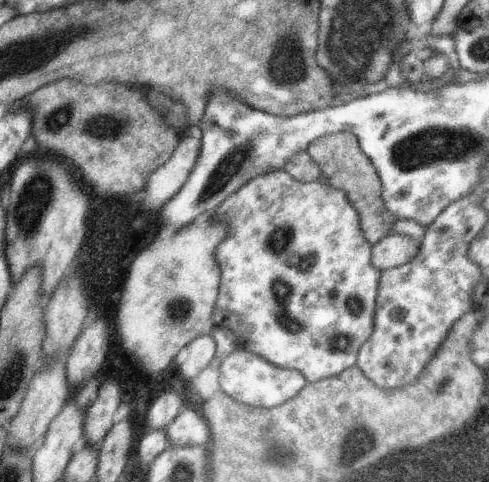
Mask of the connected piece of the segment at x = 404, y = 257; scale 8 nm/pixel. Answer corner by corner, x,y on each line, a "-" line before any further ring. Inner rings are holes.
392,232
372,245
372,263
380,272
405,265
419,253
420,247
410,236

